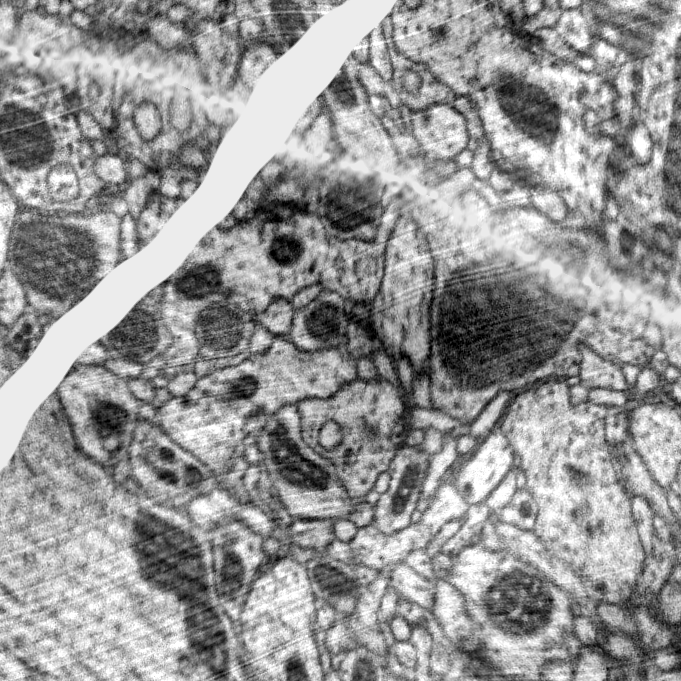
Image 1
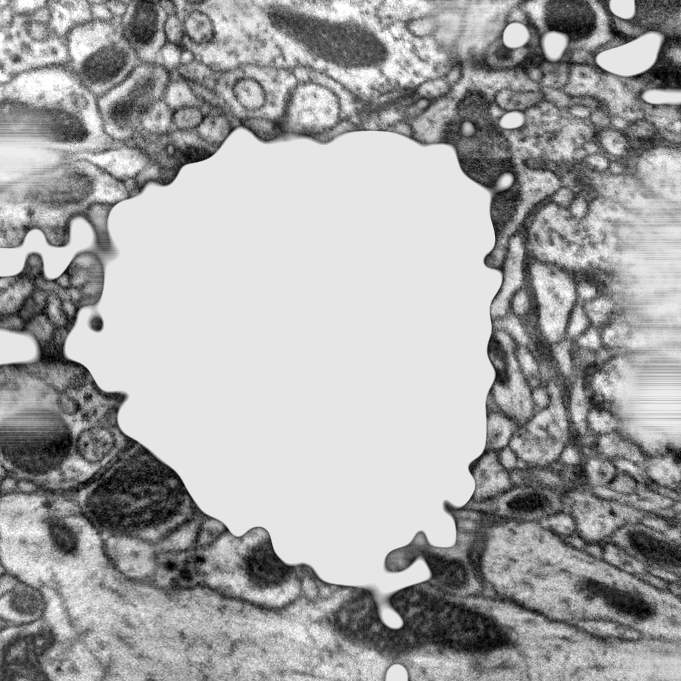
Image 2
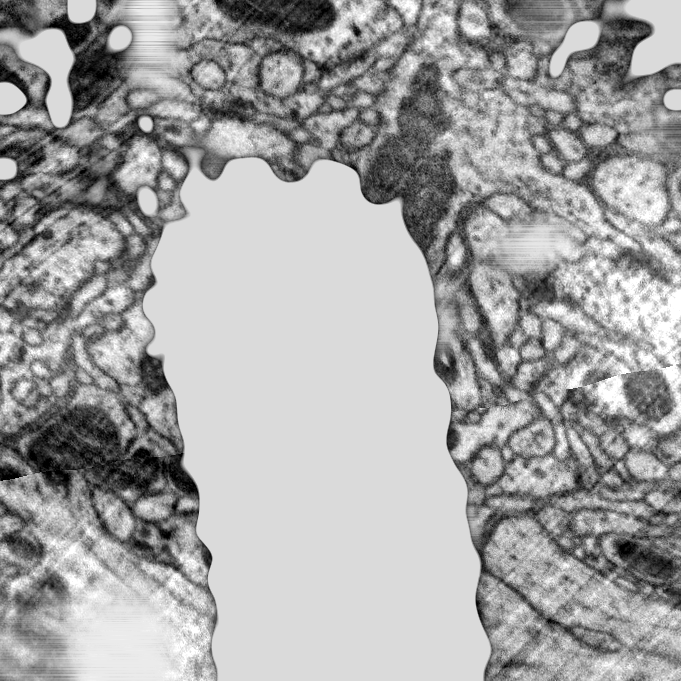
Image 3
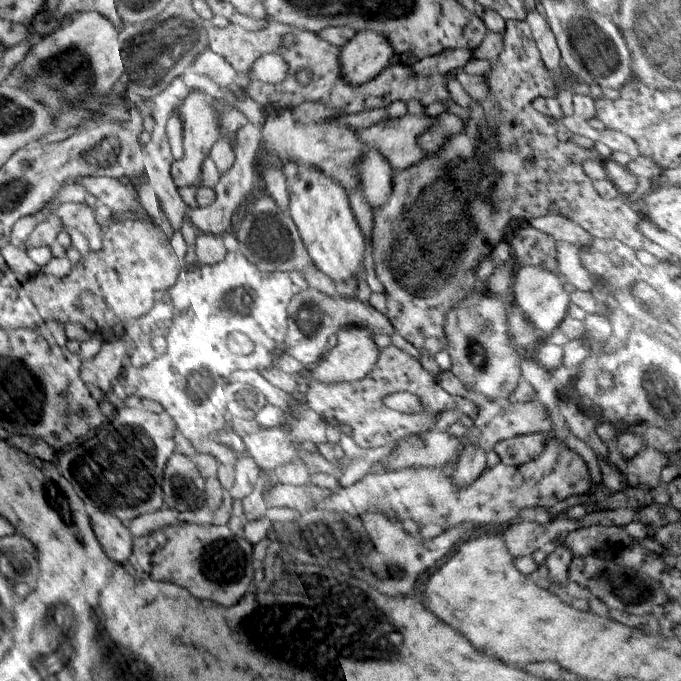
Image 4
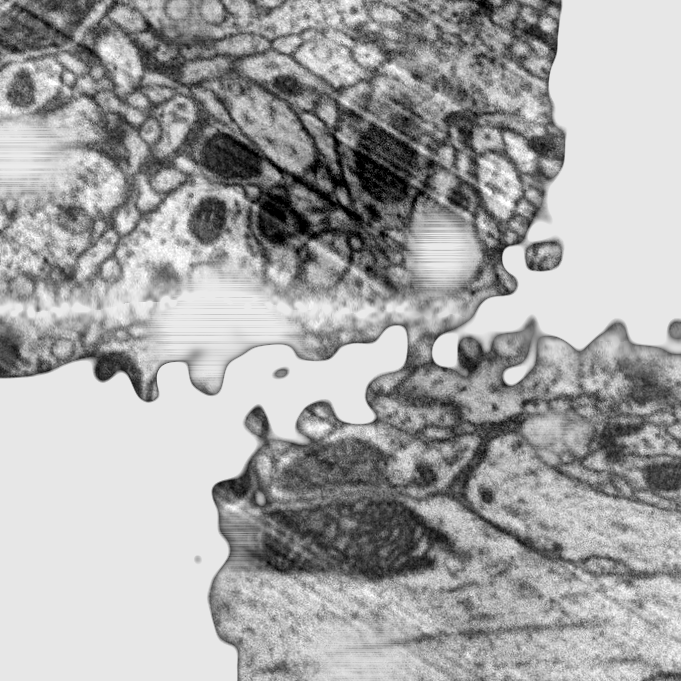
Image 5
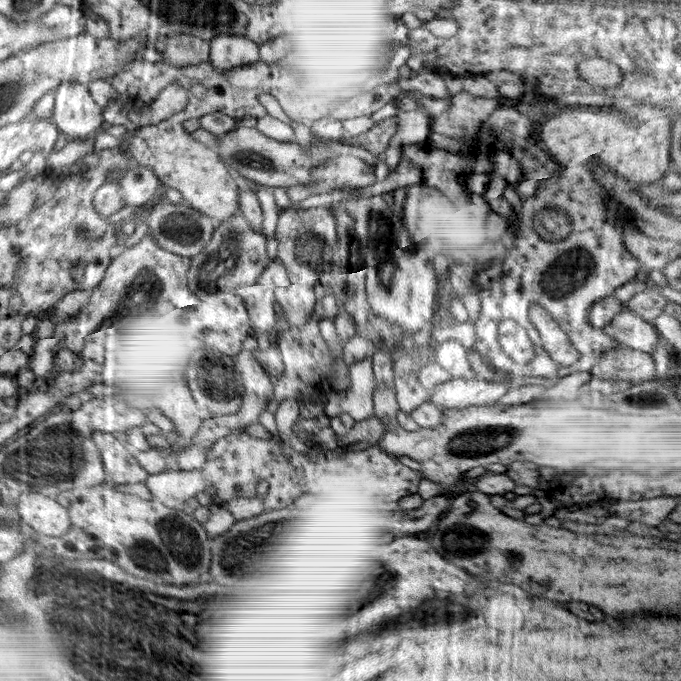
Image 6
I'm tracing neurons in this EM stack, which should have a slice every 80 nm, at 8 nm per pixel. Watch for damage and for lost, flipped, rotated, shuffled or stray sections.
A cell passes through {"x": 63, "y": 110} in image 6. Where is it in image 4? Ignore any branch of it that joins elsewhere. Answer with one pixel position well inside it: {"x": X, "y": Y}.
{"x": 200, "y": 116}

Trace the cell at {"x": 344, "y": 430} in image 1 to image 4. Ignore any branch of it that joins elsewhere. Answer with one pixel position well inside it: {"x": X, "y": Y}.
{"x": 358, "y": 406}

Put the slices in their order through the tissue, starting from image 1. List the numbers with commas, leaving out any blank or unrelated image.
1, 2, 3, 4, 5, 6

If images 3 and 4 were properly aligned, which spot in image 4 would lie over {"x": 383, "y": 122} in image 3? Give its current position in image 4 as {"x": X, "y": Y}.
{"x": 451, "y": 130}

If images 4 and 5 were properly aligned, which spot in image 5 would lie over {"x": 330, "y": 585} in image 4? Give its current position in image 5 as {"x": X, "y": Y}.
{"x": 361, "y": 508}

